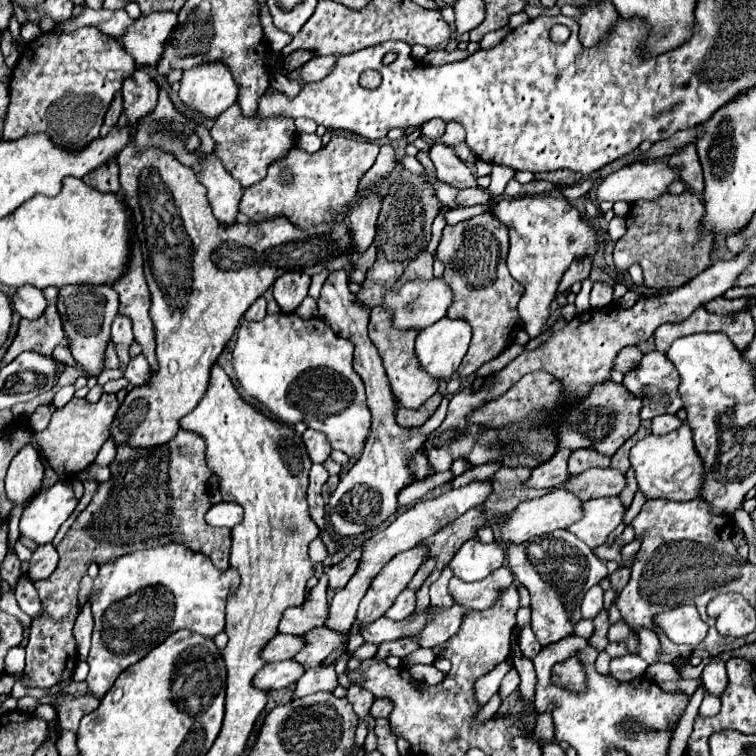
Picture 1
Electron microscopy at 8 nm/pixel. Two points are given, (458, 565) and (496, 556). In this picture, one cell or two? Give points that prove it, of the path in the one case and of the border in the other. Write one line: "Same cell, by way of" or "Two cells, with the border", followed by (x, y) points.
Same cell, by way of (477, 564)

